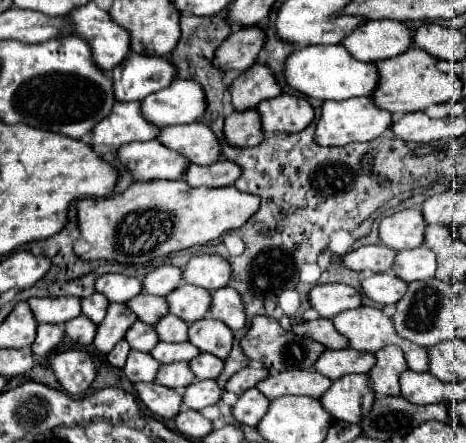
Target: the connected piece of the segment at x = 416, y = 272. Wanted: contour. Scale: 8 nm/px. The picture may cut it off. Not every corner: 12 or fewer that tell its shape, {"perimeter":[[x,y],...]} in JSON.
{"perimeter":[[427,247],[399,251],[393,273],[405,281],[429,279],[437,261]]}

